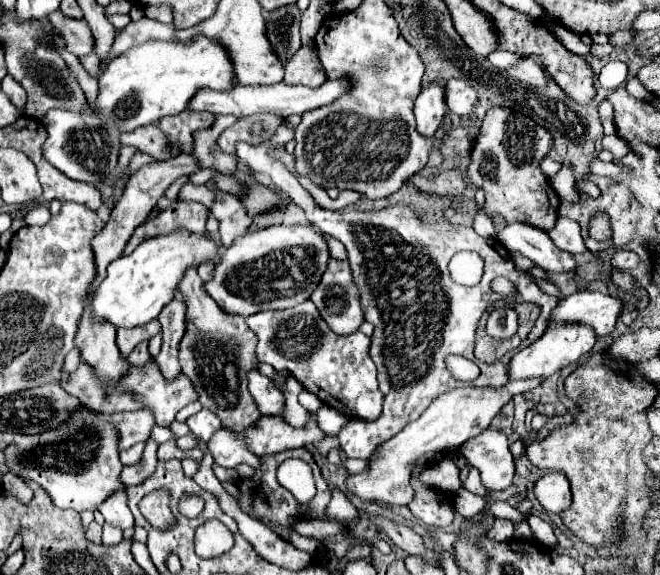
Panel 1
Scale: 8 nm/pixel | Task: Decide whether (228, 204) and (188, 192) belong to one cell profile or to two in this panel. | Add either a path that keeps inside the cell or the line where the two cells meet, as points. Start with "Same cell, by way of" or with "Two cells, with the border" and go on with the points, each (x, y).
Two cells, with the border (205, 185), (209, 189), (212, 189), (213, 193), (216, 195), (216, 197), (214, 198), (214, 205), (210, 208), (210, 210)

